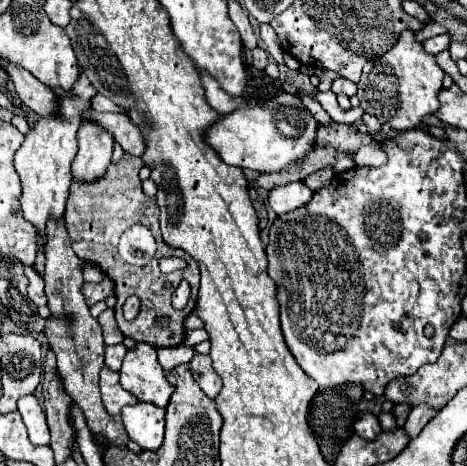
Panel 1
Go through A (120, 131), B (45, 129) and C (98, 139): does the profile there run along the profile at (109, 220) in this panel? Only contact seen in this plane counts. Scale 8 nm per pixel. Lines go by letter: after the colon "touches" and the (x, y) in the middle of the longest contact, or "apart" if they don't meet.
A: touches (132, 154)
B: touches (66, 200)
C: touches (93, 181)

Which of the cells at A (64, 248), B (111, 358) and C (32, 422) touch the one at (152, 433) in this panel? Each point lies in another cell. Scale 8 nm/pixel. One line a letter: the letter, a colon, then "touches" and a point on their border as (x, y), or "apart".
A: touches (124, 426)
B: apart
C: apart

